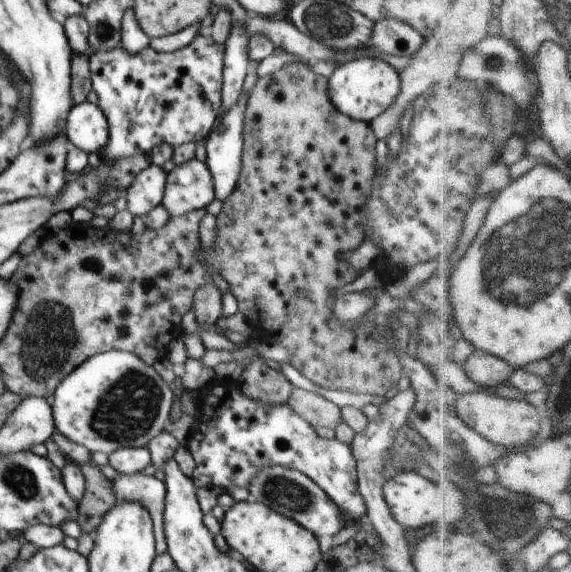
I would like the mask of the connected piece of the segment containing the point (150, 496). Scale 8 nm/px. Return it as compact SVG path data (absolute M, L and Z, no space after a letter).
M120 474L120 477L111 481L118 500L140 503L150 512L155 537L157 555L167 552L167 543L164 535L163 511L167 489L165 483L155 476L135 474Z

